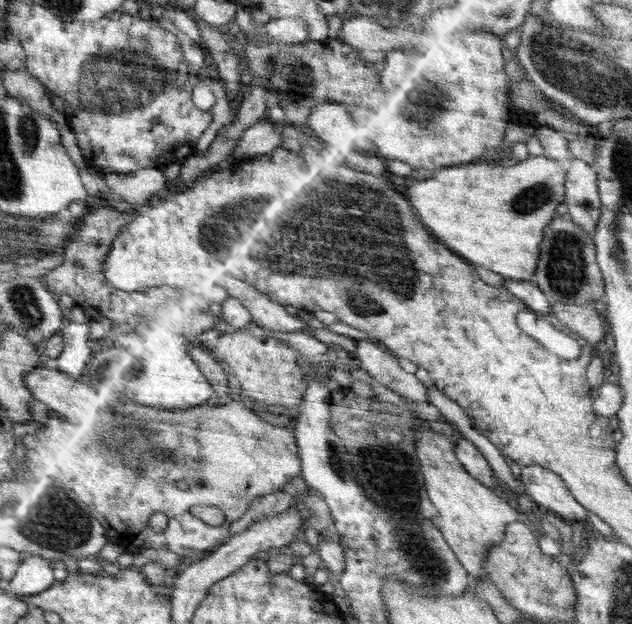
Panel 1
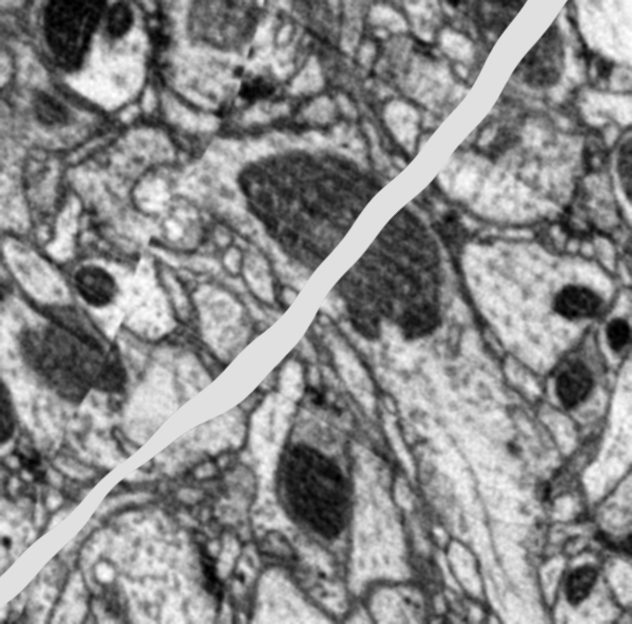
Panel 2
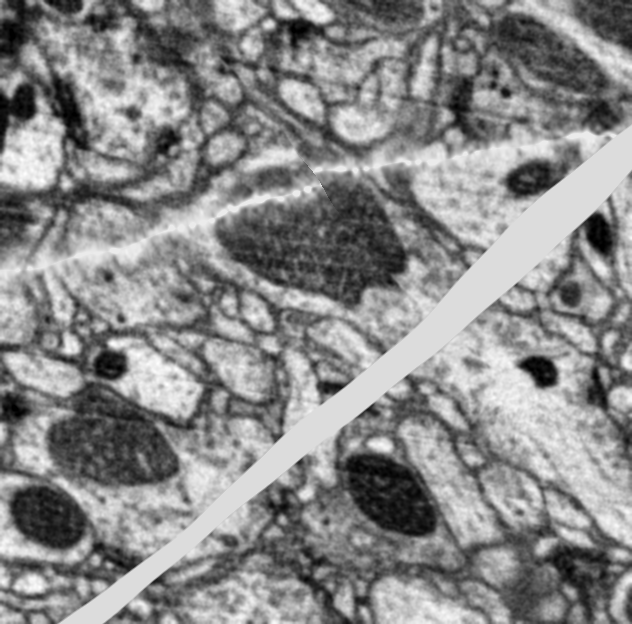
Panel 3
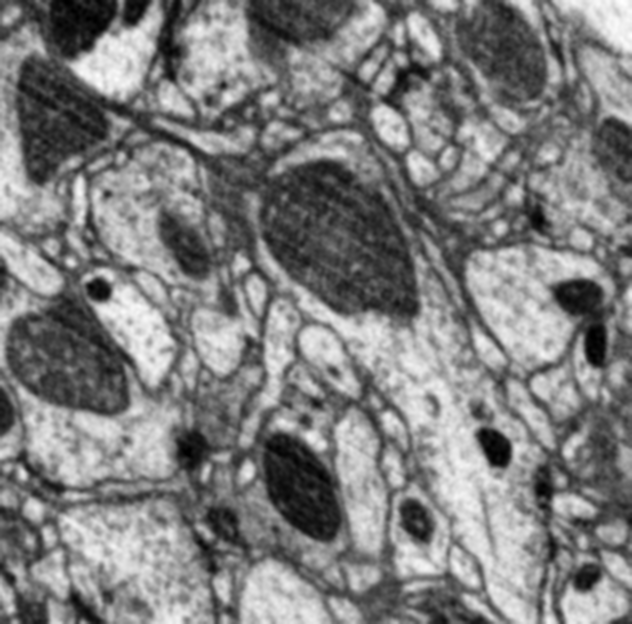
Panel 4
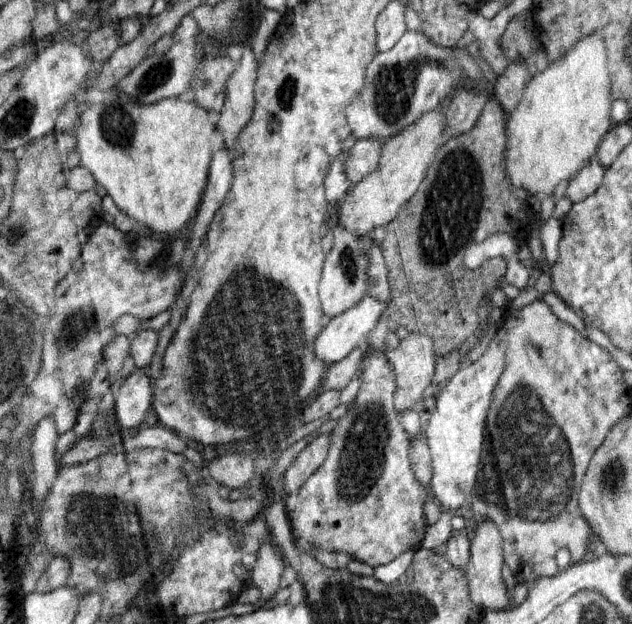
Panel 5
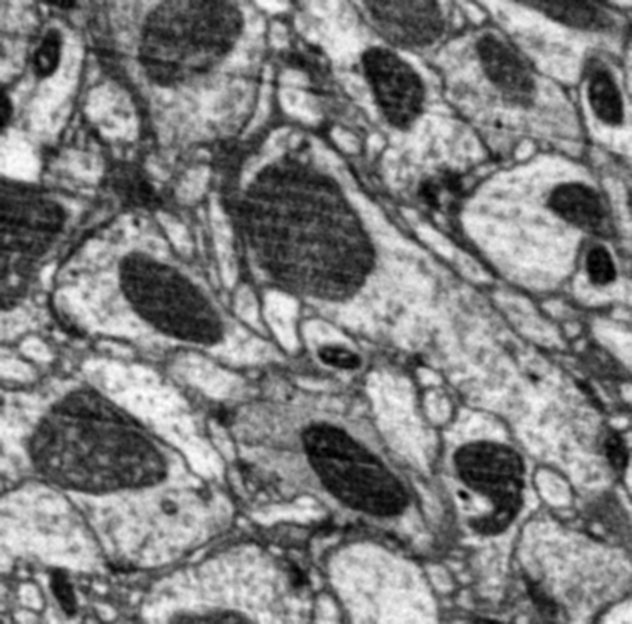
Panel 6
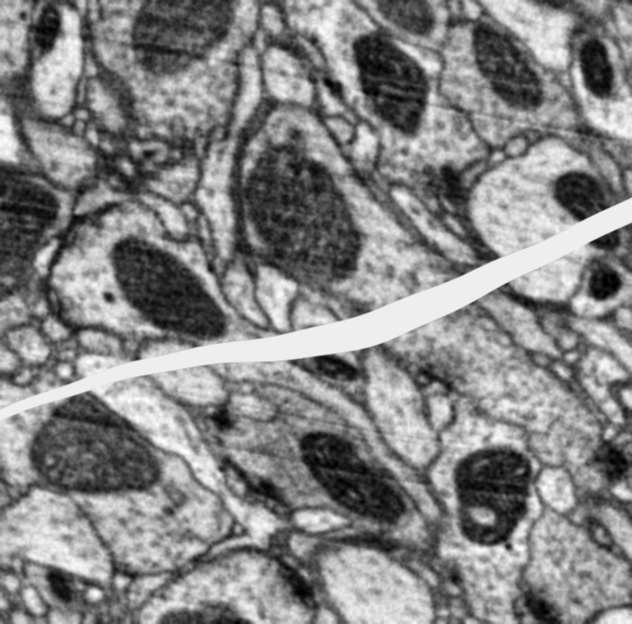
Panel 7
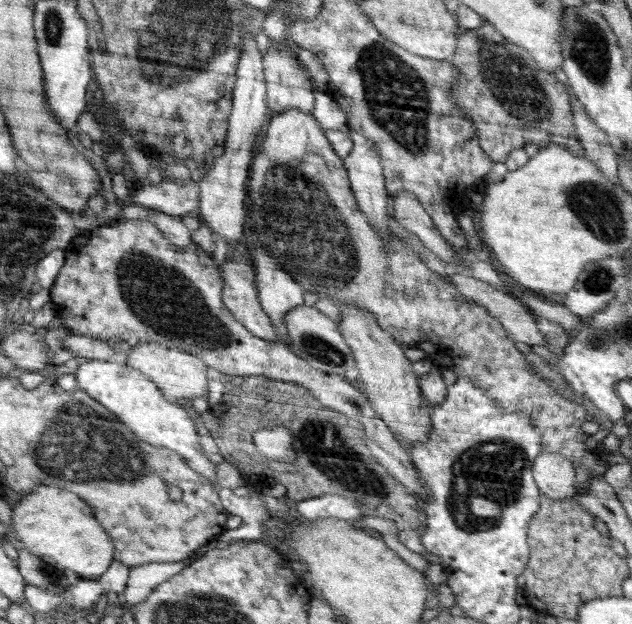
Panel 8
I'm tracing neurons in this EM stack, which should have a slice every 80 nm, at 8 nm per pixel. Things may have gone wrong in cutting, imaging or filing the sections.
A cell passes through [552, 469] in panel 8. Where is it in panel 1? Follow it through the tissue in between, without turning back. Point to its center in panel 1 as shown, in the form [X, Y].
[544, 486]

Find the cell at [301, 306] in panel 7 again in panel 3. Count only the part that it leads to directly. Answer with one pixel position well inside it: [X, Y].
[338, 336]

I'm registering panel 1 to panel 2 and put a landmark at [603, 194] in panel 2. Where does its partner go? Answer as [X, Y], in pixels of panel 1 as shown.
[525, 90]

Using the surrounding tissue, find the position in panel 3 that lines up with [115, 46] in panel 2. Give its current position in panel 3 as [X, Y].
[29, 138]

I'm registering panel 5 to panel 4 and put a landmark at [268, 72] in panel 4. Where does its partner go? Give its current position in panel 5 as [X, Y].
[180, 515]

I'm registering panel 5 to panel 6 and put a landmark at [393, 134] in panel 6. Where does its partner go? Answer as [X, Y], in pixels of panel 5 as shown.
[122, 310]

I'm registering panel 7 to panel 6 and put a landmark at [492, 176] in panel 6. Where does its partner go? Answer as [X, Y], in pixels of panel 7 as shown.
[488, 165]

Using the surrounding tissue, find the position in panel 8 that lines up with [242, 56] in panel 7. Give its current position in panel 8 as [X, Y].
[247, 70]

